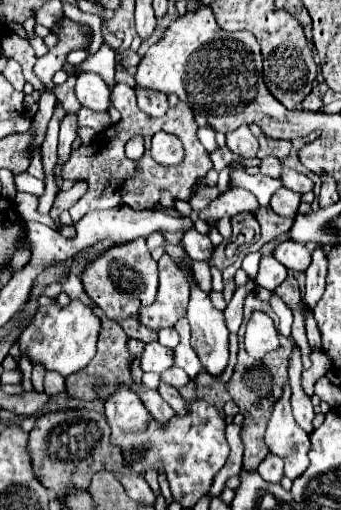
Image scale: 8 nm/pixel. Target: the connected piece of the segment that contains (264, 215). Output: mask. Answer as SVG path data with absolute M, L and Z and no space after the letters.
M260 207L258 211L254 211L254 215L258 217L260 225L262 225L262 237L276 237L280 233L286 233L286 229L290 229L292 225L292 219L284 219L284 217L278 217L270 207Z

